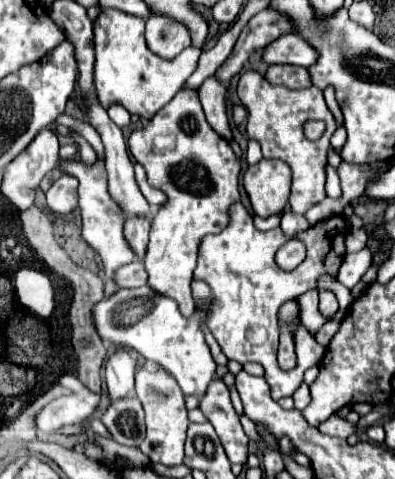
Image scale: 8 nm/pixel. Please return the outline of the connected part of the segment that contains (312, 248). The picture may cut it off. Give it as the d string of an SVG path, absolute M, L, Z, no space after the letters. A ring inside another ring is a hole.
M234 203L230 207L230 223L224 231L216 235L206 235L200 241L198 265L194 269L196 281L206 281L212 289L212 303L206 317L206 325L212 331L214 339L222 347L228 359L238 363L256 361L264 367L264 377L272 389L272 399L278 401L282 397L290 397L302 383L304 371L314 367L324 357L324 347L314 341L312 335L306 335L306 329L296 331L296 355L298 363L292 371L280 369L276 361L278 349L278 307L288 299L298 299L304 291L316 289L316 279L322 273L338 273L338 267L344 257L344 237L348 227L344 217L330 217L326 221L308 227L304 233L298 233L296 239L306 243L308 255L294 269L284 271L276 265L274 253L282 247L288 237L282 235L280 229L272 231L256 231L253 215L250 215L242 203ZM342 231L342 241L334 239L336 233Z

